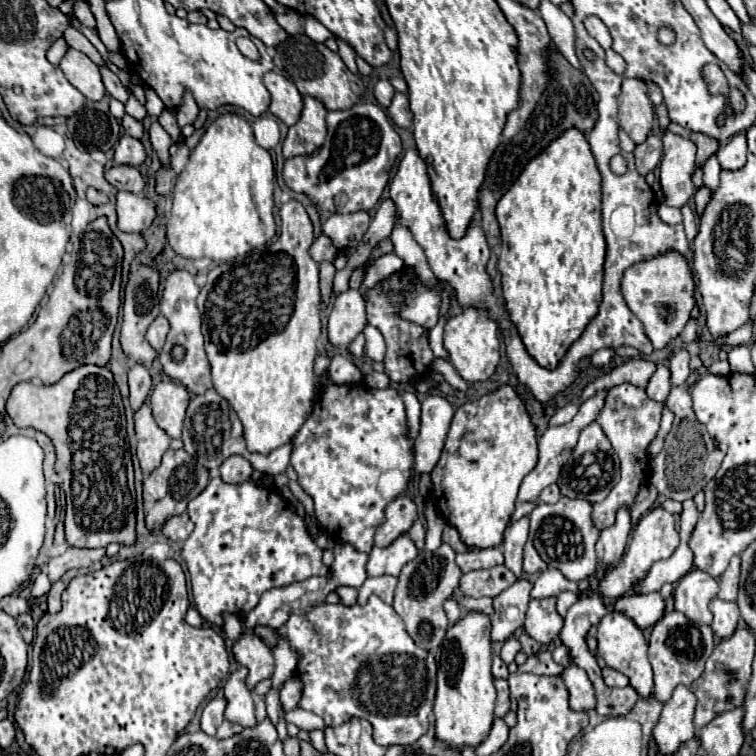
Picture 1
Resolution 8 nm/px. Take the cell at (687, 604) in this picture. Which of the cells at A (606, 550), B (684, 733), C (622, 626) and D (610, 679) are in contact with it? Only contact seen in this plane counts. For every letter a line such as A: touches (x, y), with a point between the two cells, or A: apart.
A: apart
B: apart
C: apart
D: apart

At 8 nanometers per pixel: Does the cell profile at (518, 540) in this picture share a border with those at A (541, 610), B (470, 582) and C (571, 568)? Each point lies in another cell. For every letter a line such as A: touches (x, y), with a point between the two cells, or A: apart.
A: apart
B: touches (511, 570)
C: touches (529, 526)

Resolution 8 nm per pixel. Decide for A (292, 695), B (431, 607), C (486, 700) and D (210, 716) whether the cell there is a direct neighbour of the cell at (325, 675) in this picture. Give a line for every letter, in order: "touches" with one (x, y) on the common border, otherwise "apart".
A: touches (301, 689)
B: touches (408, 633)
C: touches (435, 687)
D: apart

